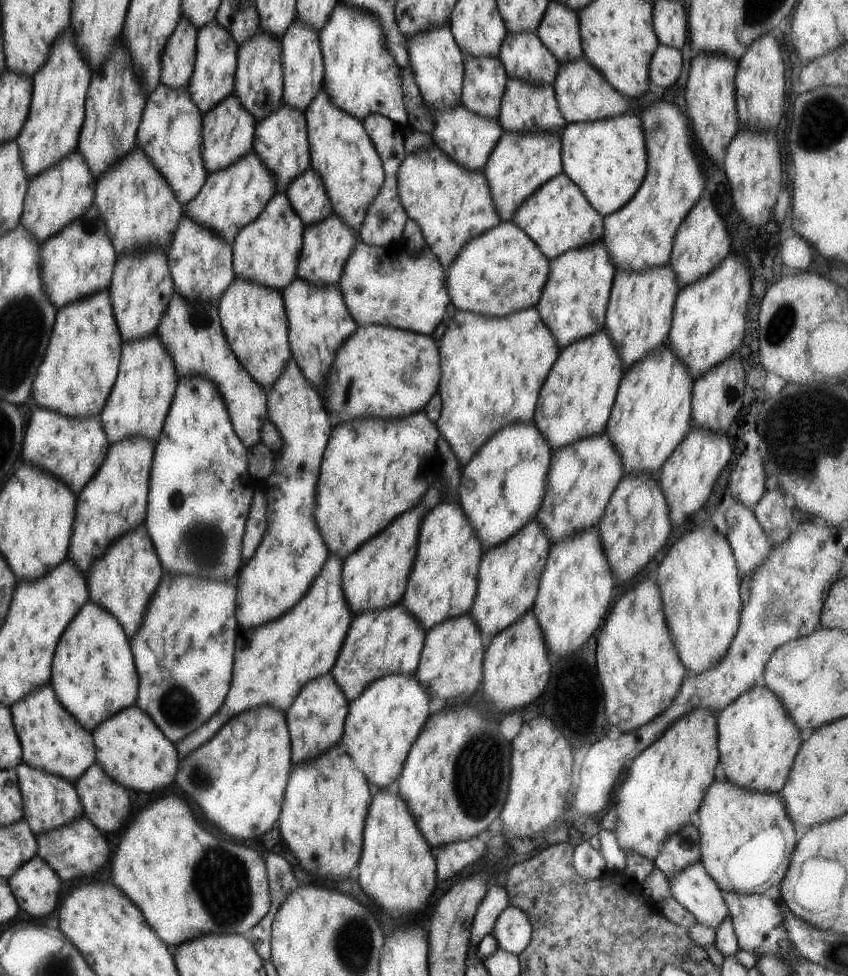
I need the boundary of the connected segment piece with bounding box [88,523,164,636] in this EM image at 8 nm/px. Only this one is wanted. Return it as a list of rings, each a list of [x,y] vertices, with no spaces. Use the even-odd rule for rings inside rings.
[[[144,523],[134,527],[134,530],[126,532],[122,538],[114,540],[100,558],[92,562],[88,568],[88,592],[90,600],[110,610],[118,622],[124,626],[124,632],[130,636],[134,630],[138,630],[138,624],[142,622],[142,612],[146,610],[146,604],[162,577],[163,567],[156,555],[154,544],[150,539]]]

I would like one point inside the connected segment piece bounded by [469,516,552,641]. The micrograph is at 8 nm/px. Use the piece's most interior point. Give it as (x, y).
(508, 580)

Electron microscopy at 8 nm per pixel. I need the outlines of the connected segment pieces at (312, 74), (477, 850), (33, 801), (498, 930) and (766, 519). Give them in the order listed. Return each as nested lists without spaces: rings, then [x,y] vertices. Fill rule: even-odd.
[[[296,18],[287,27],[281,40],[284,103],[304,112],[323,86],[325,63],[320,40],[318,31]]]
[[[477,837],[434,848],[440,882],[450,876],[458,875],[466,866],[476,864],[476,861],[485,853],[486,845]]]
[[[23,761],[15,767],[15,770],[20,778],[21,796],[24,798],[23,818],[29,822],[36,836],[62,827],[84,812],[72,781]]]
[[[509,905],[499,913],[491,934],[500,949],[519,956],[530,943],[532,930],[526,914]]]
[[[780,488],[768,490],[752,508],[771,547],[786,541],[797,528],[798,521],[793,518],[793,510],[786,506],[785,495]]]

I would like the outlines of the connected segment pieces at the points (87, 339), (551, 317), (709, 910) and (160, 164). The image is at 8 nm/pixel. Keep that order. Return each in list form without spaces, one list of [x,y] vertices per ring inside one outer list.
[[[108,288],[60,308],[48,352],[38,368],[38,380],[34,380],[36,402],[68,416],[100,412],[118,374],[120,344],[122,336],[114,318]]]
[[[603,238],[549,260],[548,277],[538,309],[542,321],[554,332],[560,348],[605,328],[604,318],[616,272]]]
[[[700,859],[679,871],[673,877],[670,877],[669,882],[672,897],[680,905],[688,909],[696,917],[697,923],[700,925],[709,926],[716,930],[729,914],[719,885],[709,876]]]
[[[159,83],[156,89],[148,95],[141,122],[137,131],[138,145],[150,157],[154,167],[167,179],[177,200],[182,206],[190,203],[202,189],[207,178],[207,169],[202,157],[203,148],[203,113],[192,101],[187,86],[172,89]]]

